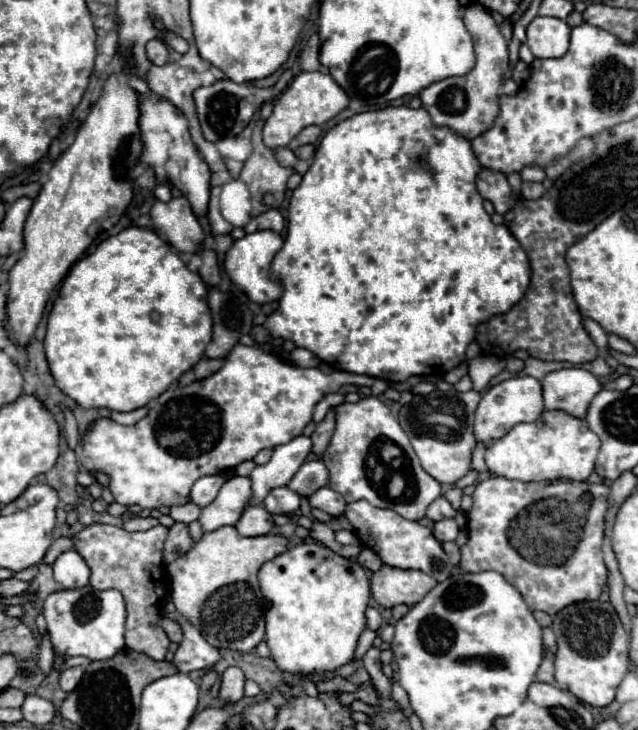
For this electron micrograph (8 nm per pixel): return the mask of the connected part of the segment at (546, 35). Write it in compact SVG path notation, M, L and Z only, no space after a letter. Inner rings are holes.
M536 16L526 28L526 44L536 58L560 58L570 42L570 26L560 18Z

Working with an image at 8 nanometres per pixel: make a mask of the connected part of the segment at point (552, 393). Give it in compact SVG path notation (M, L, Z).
M584 368L554 370L542 380L544 408L562 410L574 418L584 418L598 390L602 390L598 378Z

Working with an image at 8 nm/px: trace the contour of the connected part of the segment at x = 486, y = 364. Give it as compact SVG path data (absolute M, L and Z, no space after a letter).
M478 356L474 360L468 360L470 370L468 376L474 382L474 390L484 390L490 382L490 378L494 378L496 374L500 374L504 370L504 360L498 356Z

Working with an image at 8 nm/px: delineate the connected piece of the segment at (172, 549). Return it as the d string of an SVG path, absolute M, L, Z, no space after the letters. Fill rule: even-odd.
M176 522L170 532L168 532L168 538L164 542L164 564L170 564L174 560L178 560L182 554L186 554L192 546L192 538L188 536L188 530L186 530L186 524L180 524Z

